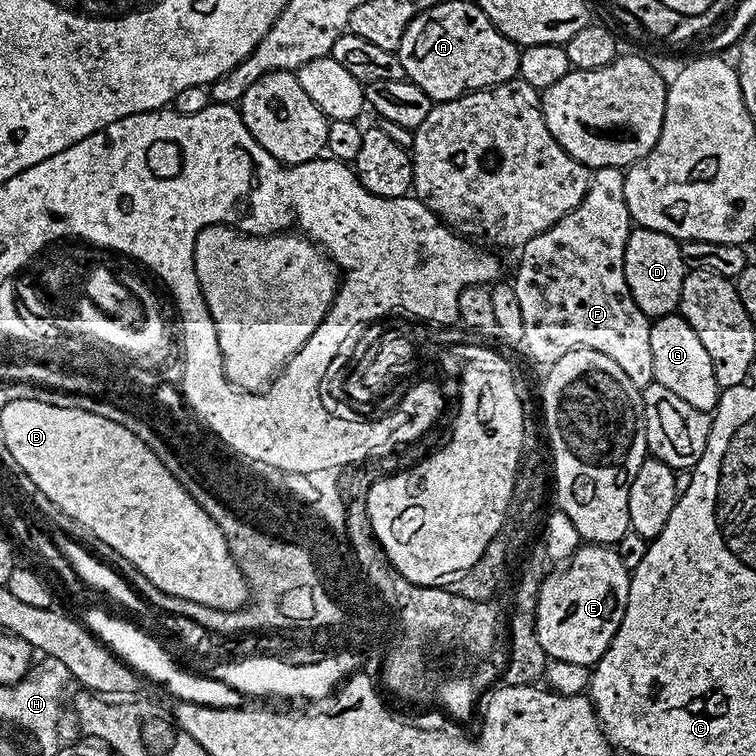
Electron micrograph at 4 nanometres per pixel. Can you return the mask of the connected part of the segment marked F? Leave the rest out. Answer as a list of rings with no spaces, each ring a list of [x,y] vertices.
[[[597,168],[591,173],[588,181],[588,189],[582,198],[582,202],[570,213],[563,216],[554,226],[547,228],[542,234],[530,238],[526,242],[522,251],[519,253],[520,265],[516,268],[516,280],[514,287],[518,294],[518,307],[522,309],[522,326],[524,327],[523,351],[528,351],[528,356],[536,364],[550,366],[562,358],[562,354],[570,354],[574,350],[598,350],[598,354],[606,354],[606,358],[611,358],[615,364],[634,382],[638,389],[649,388],[654,382],[654,358],[650,354],[650,330],[652,329],[652,320],[641,308],[634,302],[630,294],[630,286],[626,282],[624,273],[624,255],[626,254],[626,242],[628,235],[632,233],[634,221],[630,210],[626,206],[626,190],[624,189],[624,172],[619,168]]]

